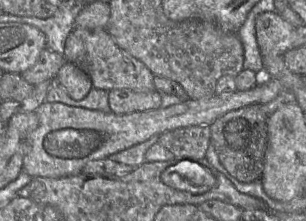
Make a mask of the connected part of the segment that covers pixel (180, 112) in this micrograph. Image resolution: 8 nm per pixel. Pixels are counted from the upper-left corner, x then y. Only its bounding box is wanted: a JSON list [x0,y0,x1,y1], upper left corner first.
[23,78,284,178]

